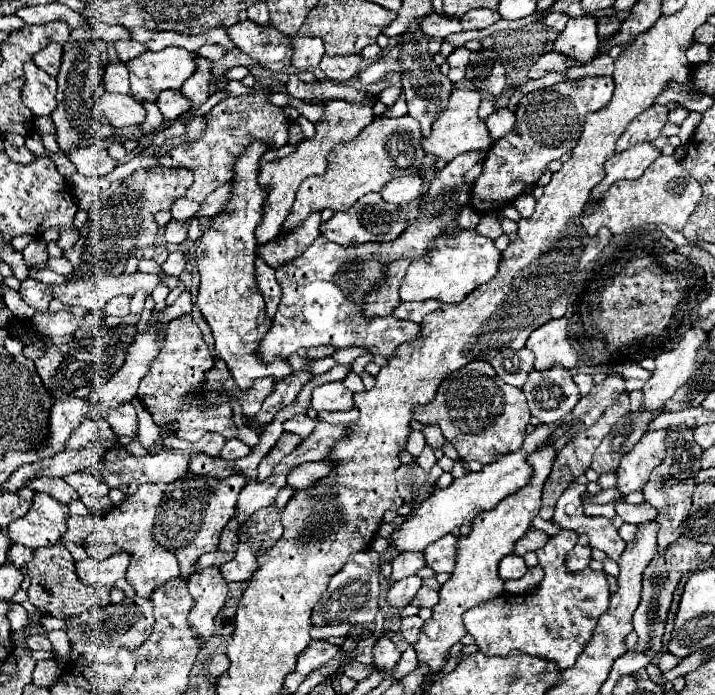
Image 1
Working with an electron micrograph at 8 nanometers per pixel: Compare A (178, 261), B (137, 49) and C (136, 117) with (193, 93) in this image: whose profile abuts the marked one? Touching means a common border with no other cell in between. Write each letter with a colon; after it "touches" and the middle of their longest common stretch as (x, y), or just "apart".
A: apart
B: apart
C: apart

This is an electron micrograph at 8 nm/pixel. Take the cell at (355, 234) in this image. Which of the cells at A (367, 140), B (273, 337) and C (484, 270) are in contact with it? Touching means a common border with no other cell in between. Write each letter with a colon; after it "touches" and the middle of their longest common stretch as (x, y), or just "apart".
A: touches (356, 200)
B: touches (364, 242)
C: apart

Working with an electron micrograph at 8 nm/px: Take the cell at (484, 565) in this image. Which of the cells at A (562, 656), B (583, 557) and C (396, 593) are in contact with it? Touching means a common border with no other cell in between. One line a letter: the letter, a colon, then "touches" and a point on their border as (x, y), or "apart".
A: touches (476, 606)
B: apart
C: apart

